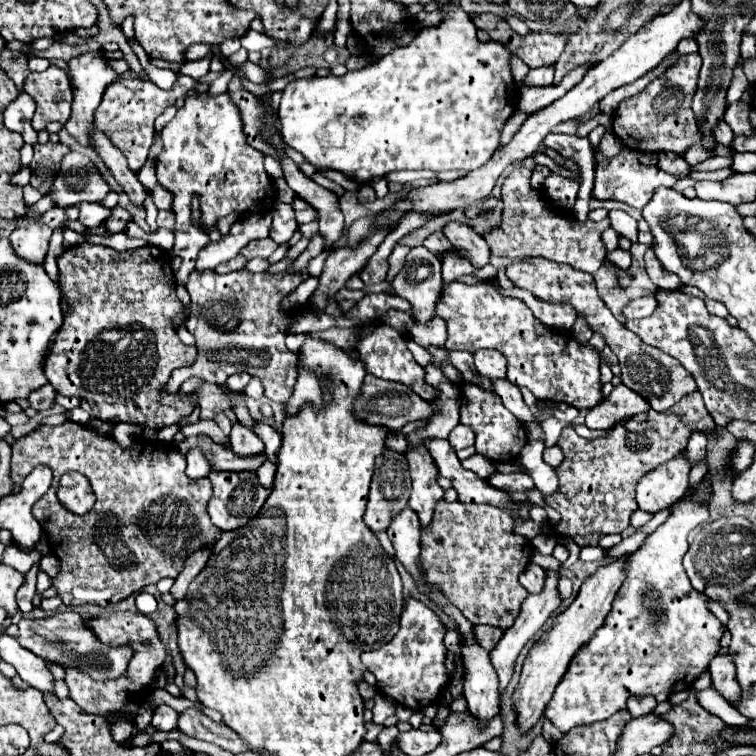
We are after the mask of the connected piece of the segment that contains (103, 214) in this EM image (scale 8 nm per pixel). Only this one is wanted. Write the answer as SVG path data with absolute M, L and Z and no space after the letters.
M82 204L80 206L80 218L78 218L78 222L82 226L86 226L86 228L96 228L108 216L110 216L110 208L102 206L102 204Z

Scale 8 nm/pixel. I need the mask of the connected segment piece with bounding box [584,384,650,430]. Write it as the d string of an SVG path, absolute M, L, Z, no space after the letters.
M618 384L618 386L614 386L610 396L606 396L598 406L588 410L584 424L590 430L606 430L606 428L614 426L616 422L620 422L622 418L636 416L640 412L646 412L648 408L650 406L642 396L638 396L628 386Z

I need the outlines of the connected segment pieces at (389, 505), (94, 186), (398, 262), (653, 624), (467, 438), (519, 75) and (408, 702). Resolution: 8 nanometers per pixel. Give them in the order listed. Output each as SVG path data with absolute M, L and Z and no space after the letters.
M384 452L388 460L376 460L368 508L364 522L372 532L386 530L392 516L398 514L410 498L410 470L406 460L400 460L396 452Z
M70 152L62 160L62 168L54 180L50 196L56 206L68 208L82 202L102 202L108 192L110 186L94 162L84 154Z
M397 244L393 249L391 255L388 258L389 262L389 270L387 272L387 276L385 278L386 281L392 282L394 277L400 272L402 269L405 258L410 252L411 248L405 245Z
M700 482L690 500L676 502L672 506L674 514L646 538L644 546L638 552L630 554L630 558L626 560L626 580L622 582L614 598L610 616L606 616L606 624L602 624L602 628L598 628L598 632L594 634L594 640L590 640L586 648L580 648L578 656L570 660L566 676L562 676L552 700L546 704L544 718L548 718L560 732L568 732L570 728L580 724L606 720L614 712L624 710L630 696L656 696L660 692L672 694L686 690L718 654L718 642L726 628L706 608L706 596L692 588L686 570L682 568L682 558L688 550L688 534L698 524L708 520L708 506L698 504L708 494L710 490L706 482Z
M458 424L450 436L448 436L448 442L454 450L462 450L462 448L468 448L468 446L474 446L474 432L470 426L464 426L464 424Z
M512 56L512 58L510 58L510 72L512 72L514 80L520 84L520 82L522 82L522 78L526 76L526 72L528 72L528 66L526 66L520 58Z
M418 600L406 602L400 618L400 630L390 644L376 652L364 652L362 664L376 676L376 688L382 694L388 694L398 704L410 710L422 710L434 702L438 702L438 692L446 688L450 676L446 672L446 648L442 642L446 628L438 620L438 616Z

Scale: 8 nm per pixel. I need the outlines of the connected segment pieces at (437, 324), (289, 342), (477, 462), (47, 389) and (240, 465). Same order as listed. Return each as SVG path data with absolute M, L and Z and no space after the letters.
M434 316L434 320L426 324L414 324L410 330L410 336L416 340L416 344L428 348L428 346L438 346L444 348L446 340L446 322L440 316Z
M305 333L291 334L291 335L286 336L285 343L288 350L298 354L298 350L303 345L307 336L308 335Z
M474 454L473 456L462 460L462 466L480 476L480 478L488 478L495 470L495 462L480 456L480 454Z
M44 384L42 388L38 388L34 394L28 396L28 402L32 408L36 410L48 410L50 406L54 406L58 392L52 388L52 384Z
M200 434L200 436L190 436L184 442L176 444L180 448L182 454L188 452L188 448L198 446L206 458L210 460L212 470L234 470L234 472L242 472L242 470L250 470L256 472L264 462L266 462L266 452L262 456L234 456L234 452L230 452L230 448L222 448L218 444L212 442L210 436Z

